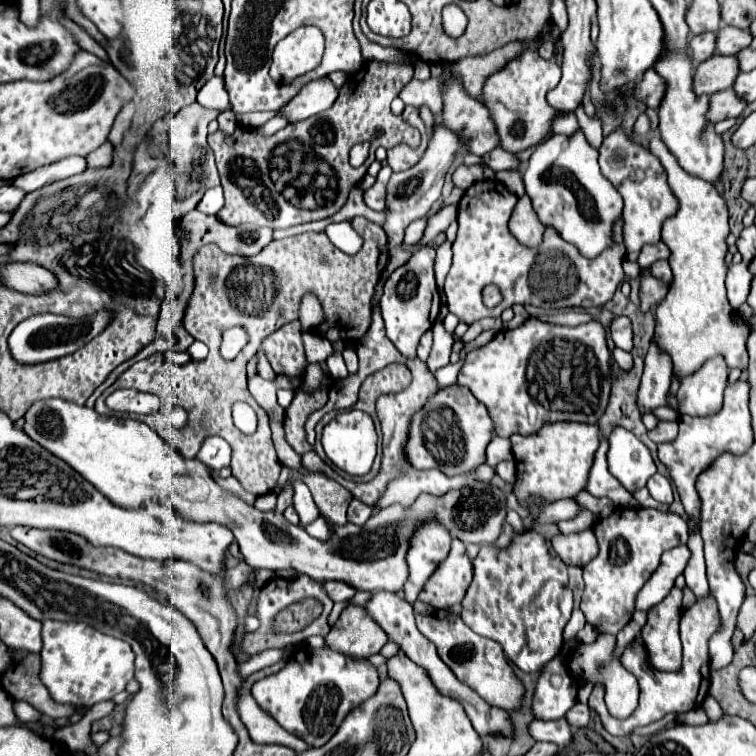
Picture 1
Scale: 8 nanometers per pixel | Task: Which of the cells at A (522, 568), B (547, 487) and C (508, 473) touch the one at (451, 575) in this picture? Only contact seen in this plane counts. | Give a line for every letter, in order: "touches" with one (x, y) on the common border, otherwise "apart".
A: touches (471, 580)
B: apart
C: apart

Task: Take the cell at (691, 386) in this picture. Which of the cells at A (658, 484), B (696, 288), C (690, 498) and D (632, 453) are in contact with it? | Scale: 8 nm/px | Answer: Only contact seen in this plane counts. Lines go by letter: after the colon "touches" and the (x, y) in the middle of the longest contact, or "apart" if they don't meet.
A: apart
B: touches (705, 361)
C: touches (712, 412)
D: apart

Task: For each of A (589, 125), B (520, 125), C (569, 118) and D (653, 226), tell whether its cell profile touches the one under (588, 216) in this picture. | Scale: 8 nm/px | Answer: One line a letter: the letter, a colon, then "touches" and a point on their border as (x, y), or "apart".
A: touches (587, 139)
B: touches (542, 140)
C: touches (565, 134)
D: touches (610, 183)

